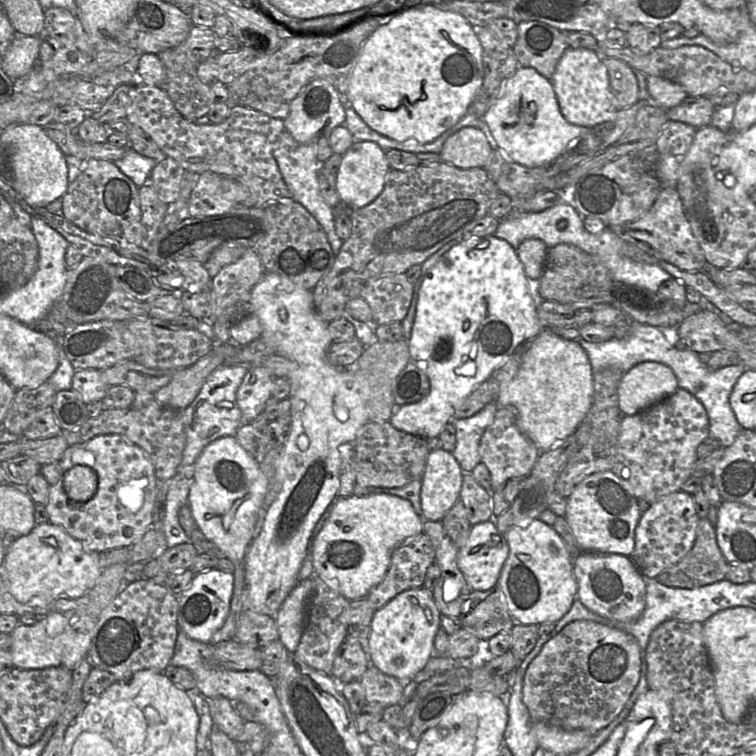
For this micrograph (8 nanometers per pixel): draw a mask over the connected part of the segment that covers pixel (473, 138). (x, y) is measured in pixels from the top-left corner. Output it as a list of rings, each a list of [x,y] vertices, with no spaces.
[[[467,126],[450,135],[439,153],[441,160],[462,169],[483,168],[492,153],[481,129]]]

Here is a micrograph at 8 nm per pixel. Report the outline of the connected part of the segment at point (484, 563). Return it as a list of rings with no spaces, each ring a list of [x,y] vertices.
[[[488,520],[472,526],[465,545],[459,549],[457,564],[474,591],[487,591],[497,585],[508,554],[509,546],[505,535]]]

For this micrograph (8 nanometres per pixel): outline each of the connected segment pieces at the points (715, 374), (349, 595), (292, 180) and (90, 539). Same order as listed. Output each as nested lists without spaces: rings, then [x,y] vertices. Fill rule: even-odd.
[[[631,321],[630,334],[622,339],[611,339],[602,343],[590,343],[584,339],[577,341],[586,351],[594,374],[606,368],[616,368],[625,373],[635,365],[646,361],[659,362],[670,367],[677,377],[679,388],[690,392],[704,406],[709,421],[709,437],[717,440],[721,447],[730,446],[742,431],[743,428],[737,421],[729,402],[733,386],[746,369],[742,364],[712,370],[700,360],[699,353],[677,349],[667,340],[660,328],[638,321]]]
[[[374,494],[337,498],[323,528],[313,542],[312,557],[315,574],[331,589],[349,601],[367,598],[370,590],[385,577],[393,551],[407,538],[423,532],[424,519],[415,511],[412,503],[404,498],[390,494]]]
[[[283,131],[273,149],[273,157],[276,160],[282,178],[288,186],[292,199],[300,203],[321,225],[331,249],[336,255],[341,246],[342,240],[335,231],[335,210],[323,199],[318,182],[318,170],[320,162],[317,160],[317,141],[302,144],[297,142],[289,132]]]
[[[119,434],[97,435],[89,441],[69,446],[60,460],[60,478],[50,486],[45,504],[49,522],[62,527],[73,538],[79,540],[89,552],[105,552],[115,548],[130,547],[137,542],[154,521],[157,498],[157,477],[152,461],[136,444]],[[75,465],[92,468],[98,477],[95,495],[87,502],[71,500],[64,489],[64,475]]]

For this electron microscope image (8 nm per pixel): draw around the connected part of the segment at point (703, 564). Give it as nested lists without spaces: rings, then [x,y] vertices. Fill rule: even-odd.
[[[700,518],[691,550],[657,580],[668,587],[698,588],[726,578],[729,563],[717,545],[716,531],[708,518]]]

